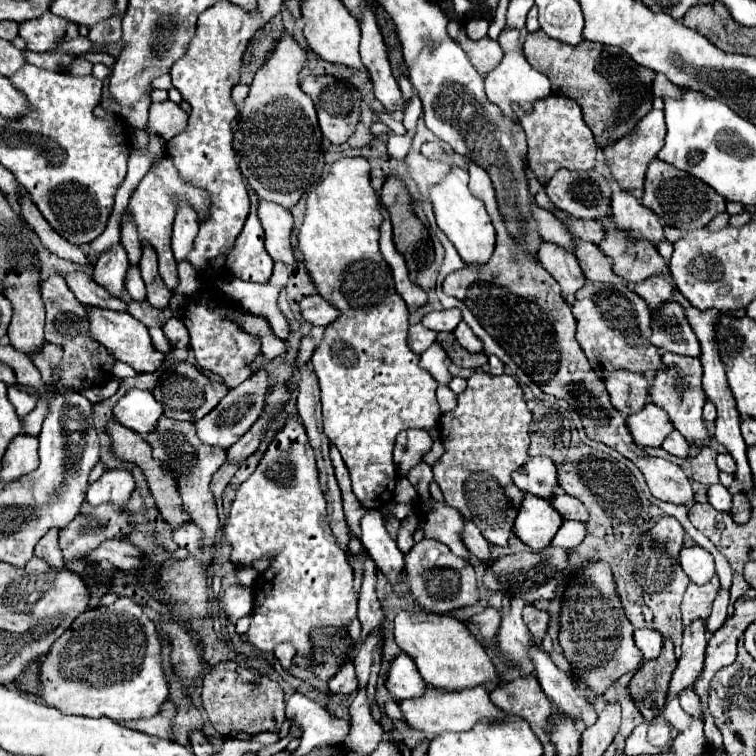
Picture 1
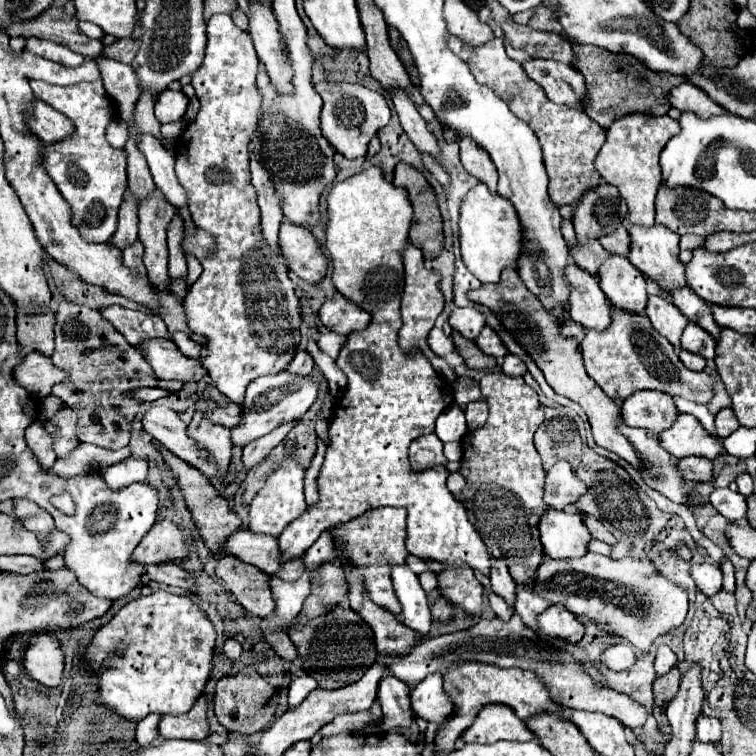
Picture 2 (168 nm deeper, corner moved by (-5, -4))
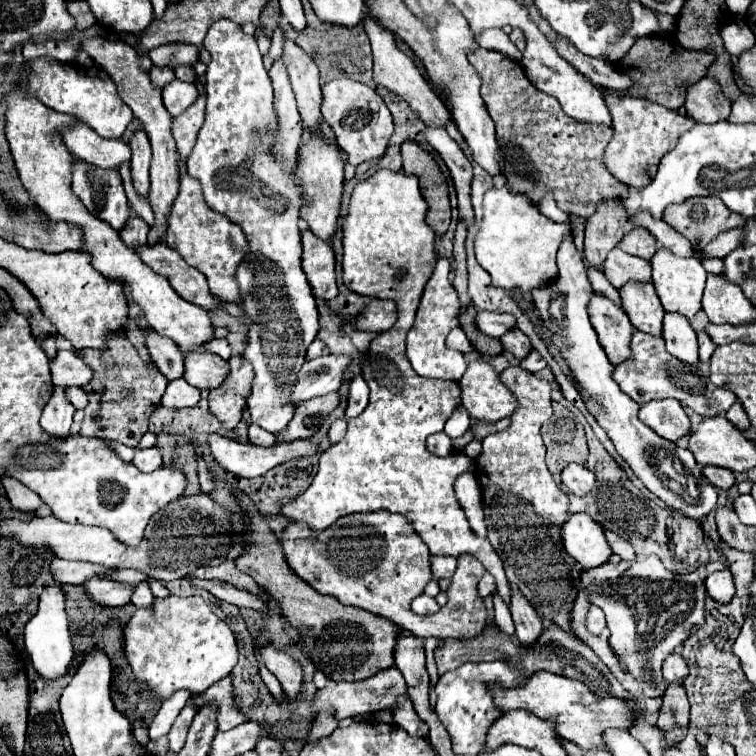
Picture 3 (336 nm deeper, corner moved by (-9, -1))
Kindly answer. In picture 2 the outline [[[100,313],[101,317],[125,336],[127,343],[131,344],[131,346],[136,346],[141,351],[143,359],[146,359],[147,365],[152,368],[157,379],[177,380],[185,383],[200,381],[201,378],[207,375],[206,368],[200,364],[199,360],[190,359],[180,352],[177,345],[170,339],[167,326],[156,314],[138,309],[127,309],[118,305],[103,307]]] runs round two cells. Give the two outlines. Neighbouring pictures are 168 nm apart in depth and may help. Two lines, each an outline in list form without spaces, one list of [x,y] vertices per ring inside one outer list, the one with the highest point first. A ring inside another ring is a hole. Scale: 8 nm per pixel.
[[[118,305],[103,307],[100,313],[101,317],[125,336],[127,343],[136,348],[147,339],[158,337],[170,339],[167,326],[156,314]]]
[[[161,337],[147,339],[137,348],[157,379],[185,383],[200,381],[207,375],[207,370],[200,361],[182,354],[171,339]]]

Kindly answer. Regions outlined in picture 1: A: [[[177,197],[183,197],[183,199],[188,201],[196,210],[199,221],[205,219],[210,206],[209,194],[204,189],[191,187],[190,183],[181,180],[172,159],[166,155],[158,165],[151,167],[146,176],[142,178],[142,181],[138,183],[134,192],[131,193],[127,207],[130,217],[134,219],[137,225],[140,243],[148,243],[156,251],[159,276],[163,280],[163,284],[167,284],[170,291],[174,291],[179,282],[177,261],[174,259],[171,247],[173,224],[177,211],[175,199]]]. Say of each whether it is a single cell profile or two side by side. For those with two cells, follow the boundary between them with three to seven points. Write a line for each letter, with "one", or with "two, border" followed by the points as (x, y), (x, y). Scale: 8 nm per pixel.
A: one

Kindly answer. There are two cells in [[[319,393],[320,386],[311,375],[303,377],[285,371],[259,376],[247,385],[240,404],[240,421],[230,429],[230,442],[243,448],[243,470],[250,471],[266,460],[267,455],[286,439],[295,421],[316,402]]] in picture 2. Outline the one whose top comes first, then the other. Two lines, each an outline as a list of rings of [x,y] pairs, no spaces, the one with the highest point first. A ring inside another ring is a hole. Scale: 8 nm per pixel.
[[[282,371],[259,376],[247,385],[240,404],[240,421],[230,429],[230,442],[243,448],[253,440],[266,436],[279,425],[301,419],[303,414],[306,414],[307,410],[316,402],[319,393],[320,386],[312,380],[311,375],[303,377]]]
[[[288,421],[288,424],[279,425],[266,436],[261,436],[258,440],[253,440],[243,447],[243,456],[241,456],[243,470],[250,471],[250,469],[261,464],[262,460],[266,460],[267,455],[286,439],[291,427],[294,427],[294,423],[294,421]]]

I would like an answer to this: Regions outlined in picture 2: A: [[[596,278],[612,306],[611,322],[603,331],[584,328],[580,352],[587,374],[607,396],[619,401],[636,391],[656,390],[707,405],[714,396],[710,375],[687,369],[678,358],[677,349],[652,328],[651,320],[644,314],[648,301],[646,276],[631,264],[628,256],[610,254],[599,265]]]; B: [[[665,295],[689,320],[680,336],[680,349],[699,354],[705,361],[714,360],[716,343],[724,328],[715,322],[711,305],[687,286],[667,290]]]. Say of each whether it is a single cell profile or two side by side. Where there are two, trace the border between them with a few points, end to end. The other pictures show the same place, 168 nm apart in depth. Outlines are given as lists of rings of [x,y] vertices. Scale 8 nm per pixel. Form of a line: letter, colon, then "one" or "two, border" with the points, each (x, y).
A: two, border (612, 307), (628, 310), (643, 312)
B: two, border (689, 322), (692, 321), (702, 327), (716, 341)

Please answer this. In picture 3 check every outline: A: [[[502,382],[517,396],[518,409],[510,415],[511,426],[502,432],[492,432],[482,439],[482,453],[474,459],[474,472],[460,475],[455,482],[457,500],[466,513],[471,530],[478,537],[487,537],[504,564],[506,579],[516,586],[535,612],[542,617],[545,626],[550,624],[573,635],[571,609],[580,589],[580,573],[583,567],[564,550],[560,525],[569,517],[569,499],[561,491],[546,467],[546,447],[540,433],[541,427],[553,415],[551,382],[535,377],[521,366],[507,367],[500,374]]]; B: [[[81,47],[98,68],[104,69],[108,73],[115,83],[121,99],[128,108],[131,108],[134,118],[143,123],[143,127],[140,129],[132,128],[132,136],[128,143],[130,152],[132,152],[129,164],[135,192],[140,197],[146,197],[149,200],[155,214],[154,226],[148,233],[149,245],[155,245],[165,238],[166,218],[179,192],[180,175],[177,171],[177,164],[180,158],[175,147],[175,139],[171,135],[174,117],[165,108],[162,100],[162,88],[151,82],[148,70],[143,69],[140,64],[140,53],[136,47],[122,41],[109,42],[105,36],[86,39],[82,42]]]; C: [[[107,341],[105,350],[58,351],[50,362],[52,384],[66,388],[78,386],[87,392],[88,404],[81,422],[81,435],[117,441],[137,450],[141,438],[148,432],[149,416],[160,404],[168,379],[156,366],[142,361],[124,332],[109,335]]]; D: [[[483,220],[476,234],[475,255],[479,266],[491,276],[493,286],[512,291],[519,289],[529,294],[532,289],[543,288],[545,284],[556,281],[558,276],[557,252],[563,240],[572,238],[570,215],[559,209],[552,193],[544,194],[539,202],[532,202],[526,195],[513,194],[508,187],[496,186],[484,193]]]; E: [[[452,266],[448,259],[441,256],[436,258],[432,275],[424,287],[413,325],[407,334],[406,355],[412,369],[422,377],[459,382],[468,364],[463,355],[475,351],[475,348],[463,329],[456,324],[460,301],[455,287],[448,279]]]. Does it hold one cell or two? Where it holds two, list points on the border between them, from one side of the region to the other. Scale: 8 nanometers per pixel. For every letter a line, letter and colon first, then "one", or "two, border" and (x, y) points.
A: two, border (474, 472), (474, 477), (481, 491), (481, 505), (487, 529), (486, 536)
B: two, border (142, 127), (146, 132), (151, 147), (149, 189), (146, 197)
C: two, border (76, 352), (92, 372), (92, 377), (82, 387)
D: two, border (535, 203), (535, 206), (545, 216), (559, 222), (569, 221)
E: two, border (456, 324), (446, 334), (445, 343), (451, 349), (458, 350), (463, 354)

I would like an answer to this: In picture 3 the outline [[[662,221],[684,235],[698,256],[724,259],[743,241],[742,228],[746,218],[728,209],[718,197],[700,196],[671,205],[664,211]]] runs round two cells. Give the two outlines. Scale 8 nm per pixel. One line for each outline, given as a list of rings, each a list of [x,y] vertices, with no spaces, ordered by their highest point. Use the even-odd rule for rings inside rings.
[[[700,196],[686,199],[681,204],[671,205],[664,211],[662,221],[665,221],[672,229],[684,235],[691,242],[693,251],[698,253],[700,250],[704,250],[704,247],[710,244],[710,241],[717,238],[720,233],[735,228],[743,228],[746,218],[728,209],[718,197]]]
[[[742,228],[731,229],[724,233],[720,233],[717,238],[710,241],[710,244],[704,247],[704,250],[700,250],[697,254],[702,258],[718,257],[724,259],[733,249],[736,249],[741,241],[743,241]]]

